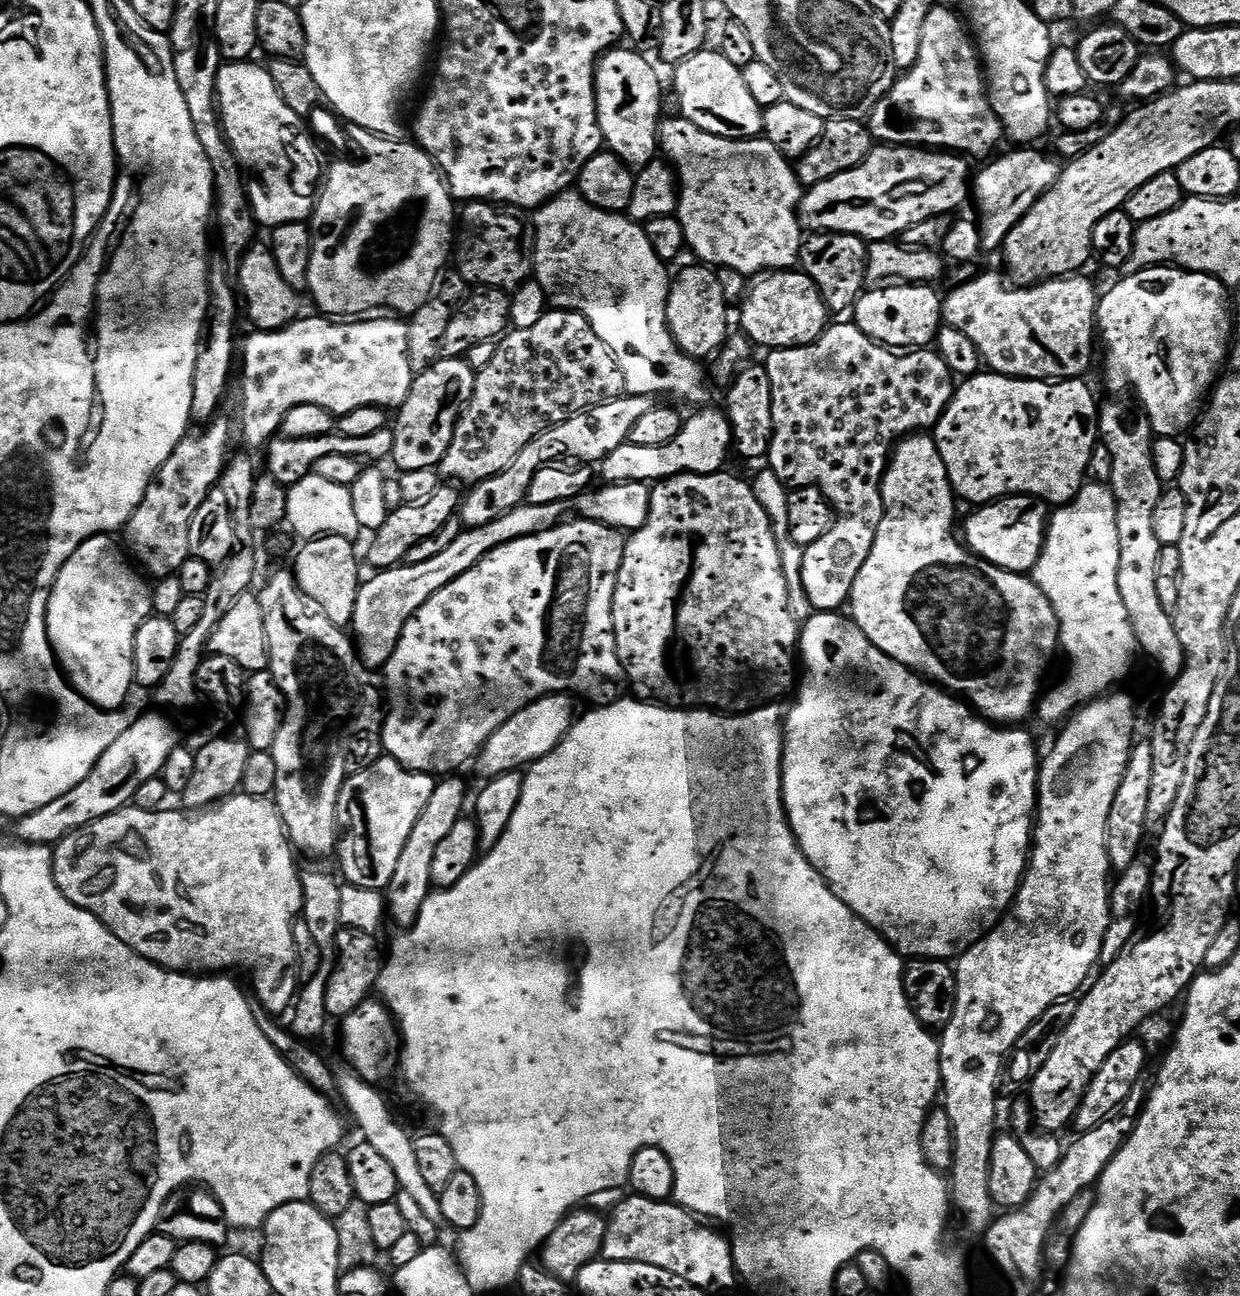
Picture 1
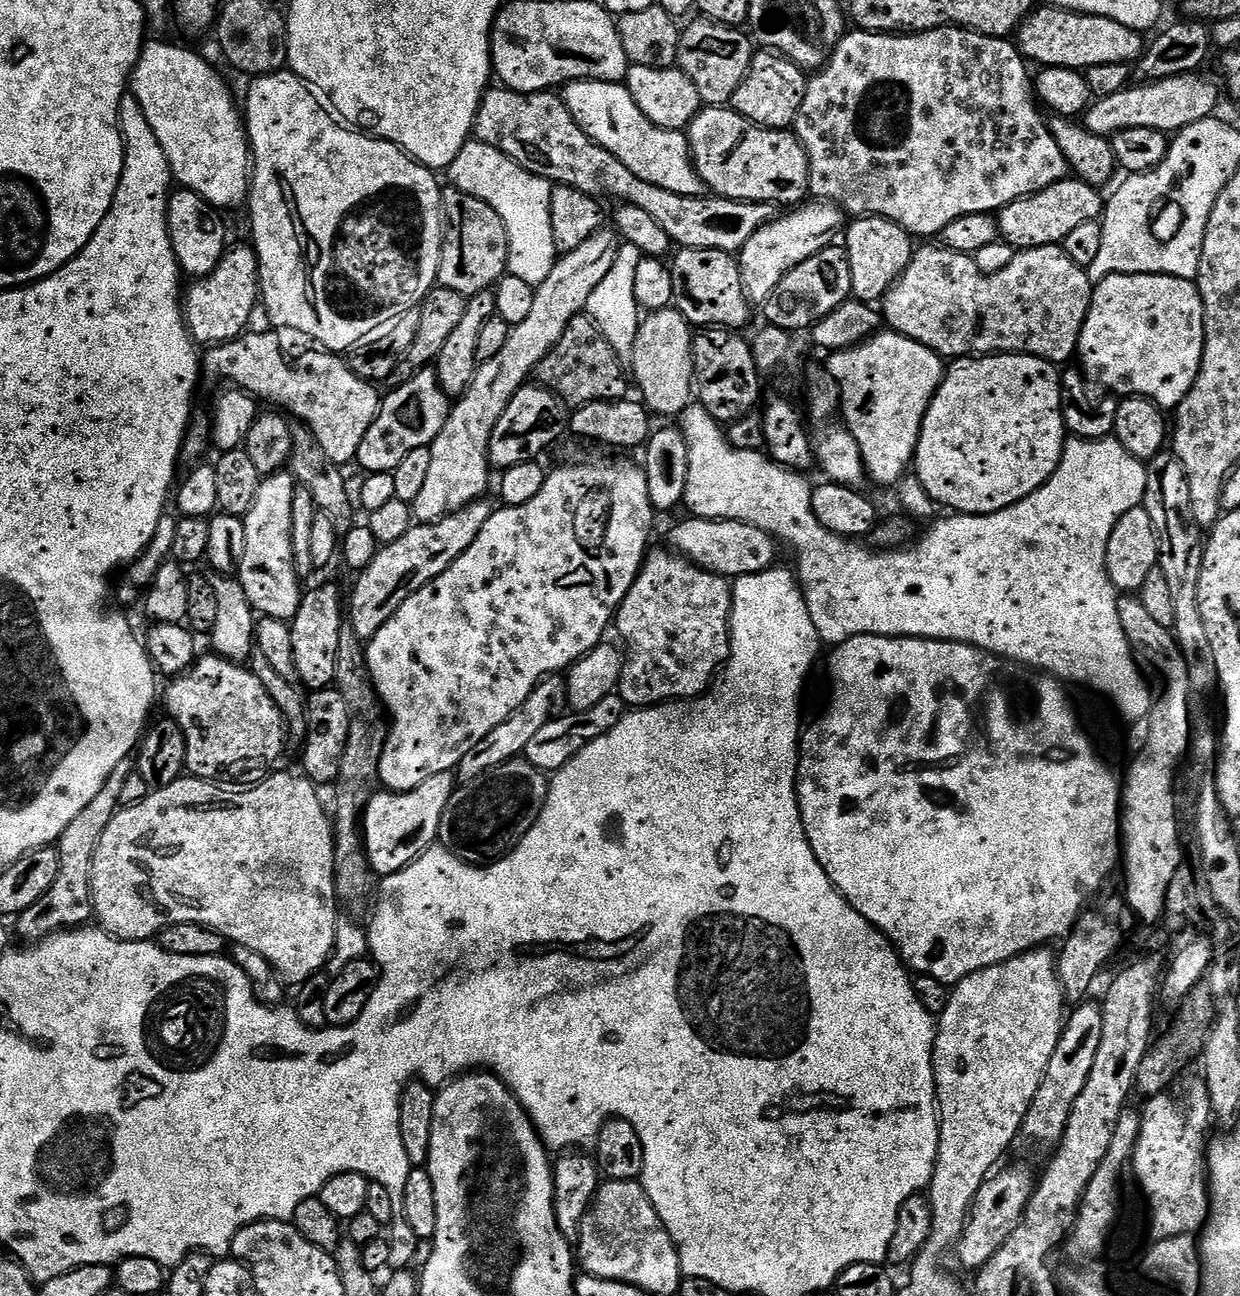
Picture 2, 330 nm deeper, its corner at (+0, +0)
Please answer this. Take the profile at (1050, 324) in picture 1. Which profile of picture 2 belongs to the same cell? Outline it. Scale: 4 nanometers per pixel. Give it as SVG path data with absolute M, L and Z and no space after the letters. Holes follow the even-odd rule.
M1061 245L1017 251L1006 270L998 270L998 274L989 276L978 270L973 257L952 252L943 246L935 247L917 247L900 281L884 295L883 323L891 331L934 350L941 358L1023 354L1063 366L1076 356L1078 338L1082 334L1090 302L1094 299L1094 282L1085 269L1070 262Z

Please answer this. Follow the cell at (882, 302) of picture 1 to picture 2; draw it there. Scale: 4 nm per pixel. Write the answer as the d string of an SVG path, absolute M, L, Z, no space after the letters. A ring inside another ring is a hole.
M861 216L847 225L842 236L842 247L848 253L850 262L852 296L861 304L872 306L883 301L884 295L900 281L906 266L910 266L914 240L906 229L886 218Z

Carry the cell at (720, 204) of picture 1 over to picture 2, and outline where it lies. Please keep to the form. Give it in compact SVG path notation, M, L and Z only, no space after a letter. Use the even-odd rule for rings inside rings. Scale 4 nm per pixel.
M573 80L563 89L562 99L574 122L578 122L578 126L593 143L608 150L638 179L662 186L662 190L670 190L674 194L701 195L700 176L692 167L687 135L680 130L659 128L650 122L642 110L638 110L638 104L623 83Z

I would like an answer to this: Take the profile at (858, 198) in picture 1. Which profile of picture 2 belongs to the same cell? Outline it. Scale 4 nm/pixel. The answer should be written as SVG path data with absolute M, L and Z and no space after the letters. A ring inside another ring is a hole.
M808 202L789 212L792 213L781 220L780 217L774 218L769 224L764 224L738 254L744 297L748 299L749 305L764 305L785 274L794 270L794 266L806 262L806 258L829 247L835 241L832 239L841 235L846 224L844 209L827 202Z

